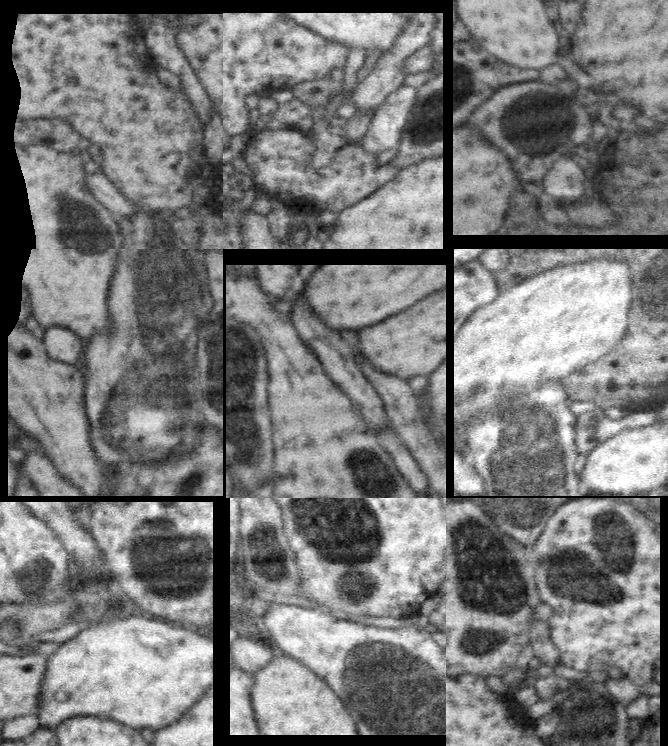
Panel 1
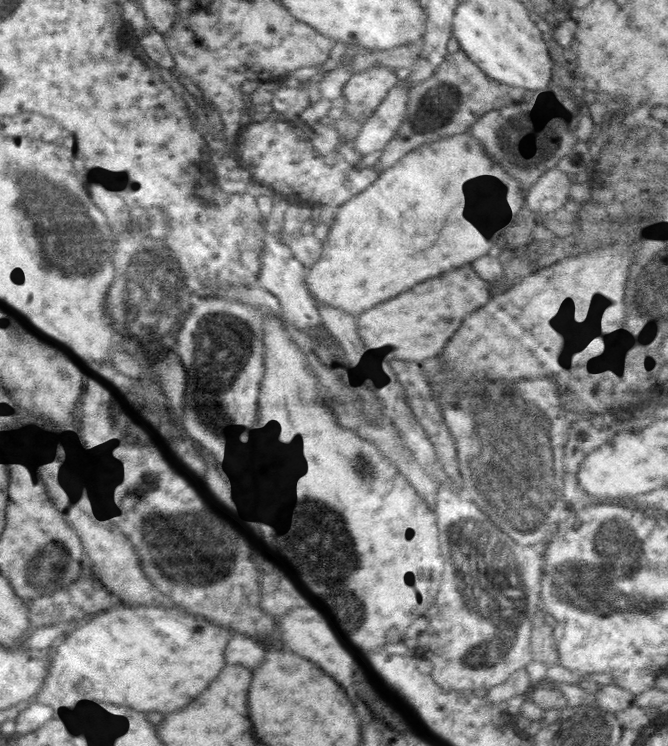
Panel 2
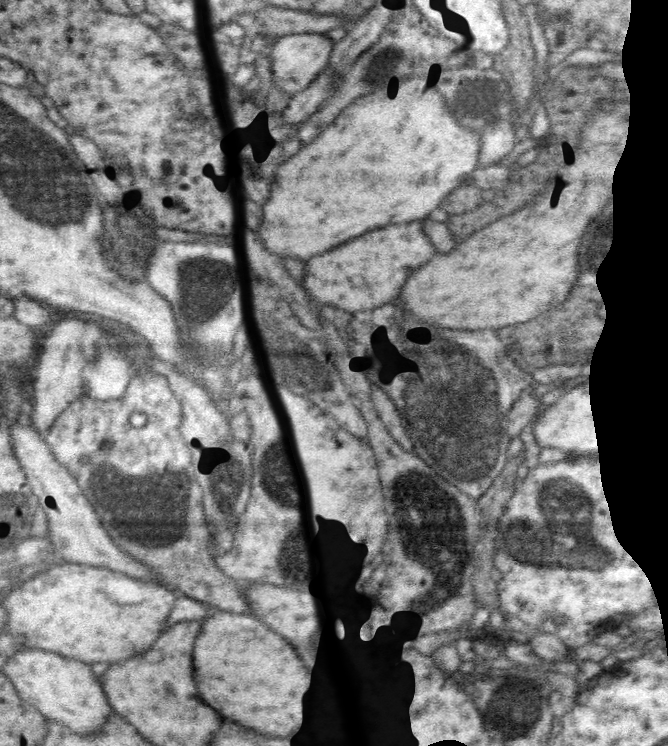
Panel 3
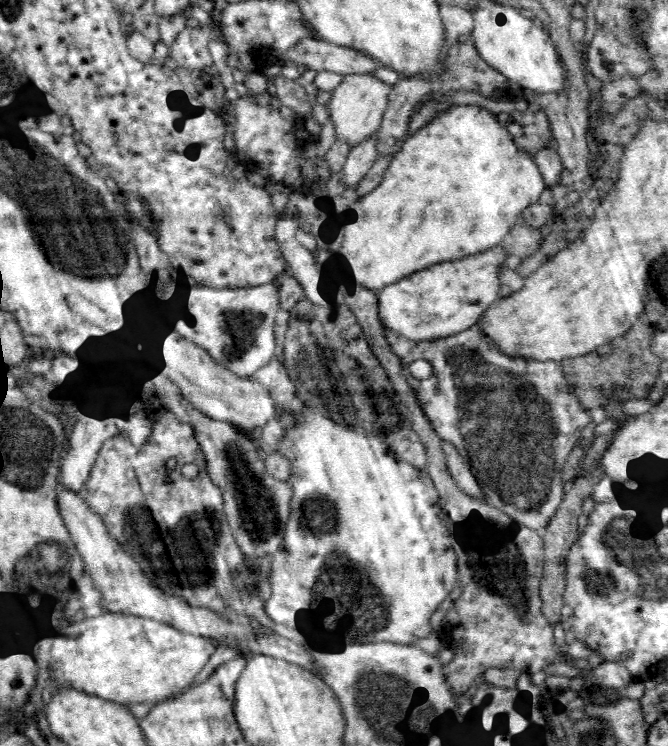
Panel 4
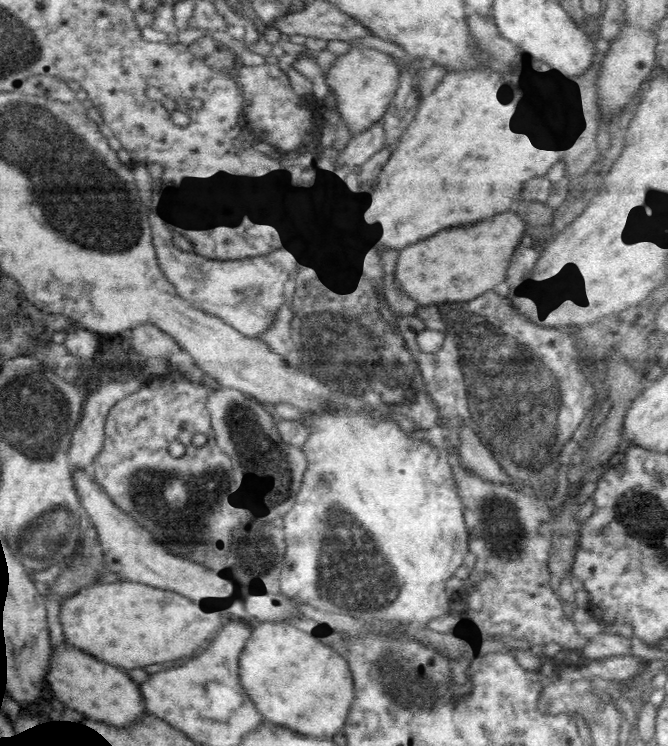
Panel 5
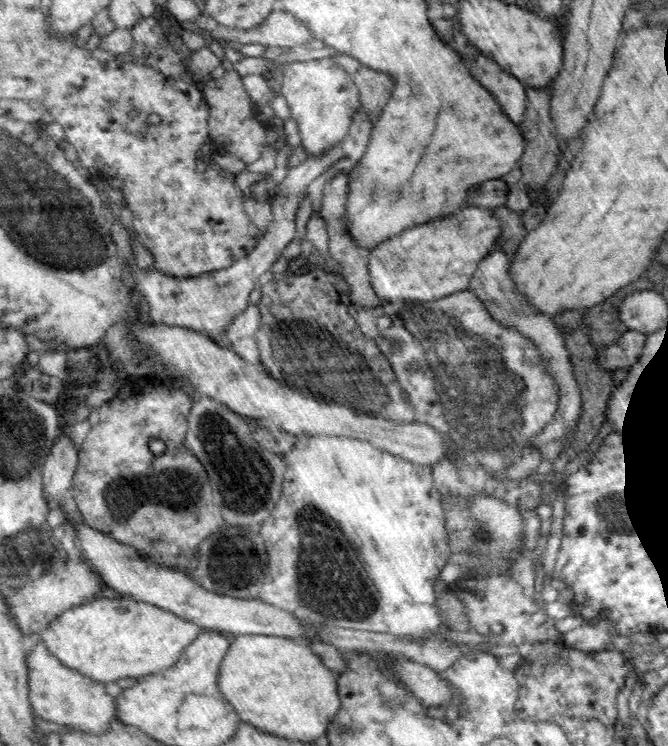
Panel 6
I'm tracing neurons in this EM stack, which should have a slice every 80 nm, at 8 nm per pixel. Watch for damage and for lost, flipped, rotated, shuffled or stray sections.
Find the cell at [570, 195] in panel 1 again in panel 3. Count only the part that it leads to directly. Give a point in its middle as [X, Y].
[498, 140]

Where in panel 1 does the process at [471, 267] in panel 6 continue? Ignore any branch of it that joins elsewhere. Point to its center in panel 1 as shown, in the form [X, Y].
[413, 343]

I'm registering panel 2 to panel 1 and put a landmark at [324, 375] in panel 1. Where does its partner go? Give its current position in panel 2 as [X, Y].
[313, 367]

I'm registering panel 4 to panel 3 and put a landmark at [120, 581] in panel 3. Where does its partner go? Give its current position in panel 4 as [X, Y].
[161, 629]

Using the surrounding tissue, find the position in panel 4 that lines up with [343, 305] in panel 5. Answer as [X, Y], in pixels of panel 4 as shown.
[333, 334]

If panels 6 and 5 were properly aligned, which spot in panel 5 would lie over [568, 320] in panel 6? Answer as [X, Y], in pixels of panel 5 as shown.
[599, 320]

